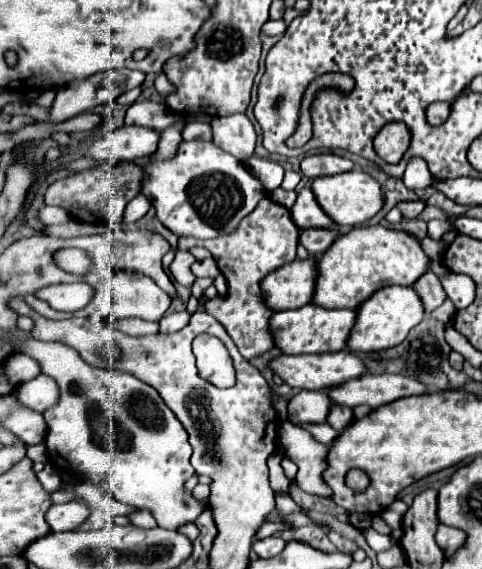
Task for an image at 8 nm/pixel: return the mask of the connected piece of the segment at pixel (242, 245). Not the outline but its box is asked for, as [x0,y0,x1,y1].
[178,197,298,359]

